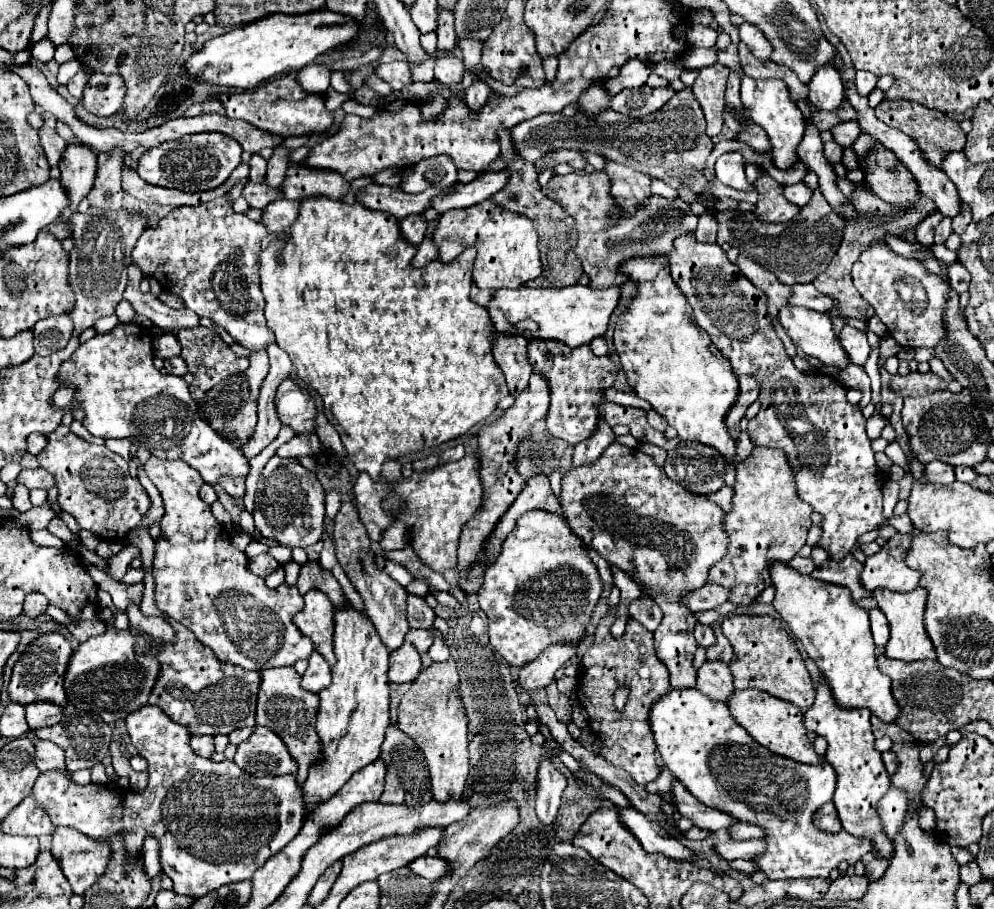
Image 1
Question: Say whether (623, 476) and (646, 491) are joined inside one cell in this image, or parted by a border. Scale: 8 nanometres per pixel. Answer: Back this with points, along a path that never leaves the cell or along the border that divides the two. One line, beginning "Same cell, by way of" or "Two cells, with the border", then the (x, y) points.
Same cell, by way of (636, 479)

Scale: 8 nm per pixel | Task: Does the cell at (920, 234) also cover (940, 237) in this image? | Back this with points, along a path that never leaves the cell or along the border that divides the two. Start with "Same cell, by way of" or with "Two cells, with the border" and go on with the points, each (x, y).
Two cells, with the border (934, 244), (935, 228), (938, 226), (938, 223), (944, 217)

